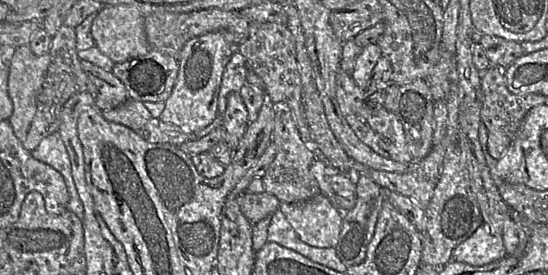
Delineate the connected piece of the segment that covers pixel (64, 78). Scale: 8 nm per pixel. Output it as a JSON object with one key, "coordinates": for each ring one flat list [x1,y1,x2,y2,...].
{"coordinates":[[64,23,52,37,48,54,51,58,50,64,37,96,36,113,30,124,26,139,22,142,23,146,30,152,37,148,44,137,57,133,61,110,73,95,88,92,94,97,97,93,96,86,81,66,82,60,78,57,74,28]]}

